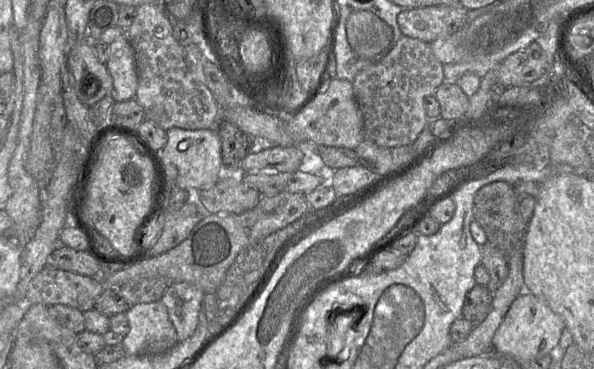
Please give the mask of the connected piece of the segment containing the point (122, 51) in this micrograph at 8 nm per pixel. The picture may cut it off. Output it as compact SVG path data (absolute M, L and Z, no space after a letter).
M127 36L109 44L109 58L105 64L112 79L111 96L115 102L135 99L138 85L134 51Z

